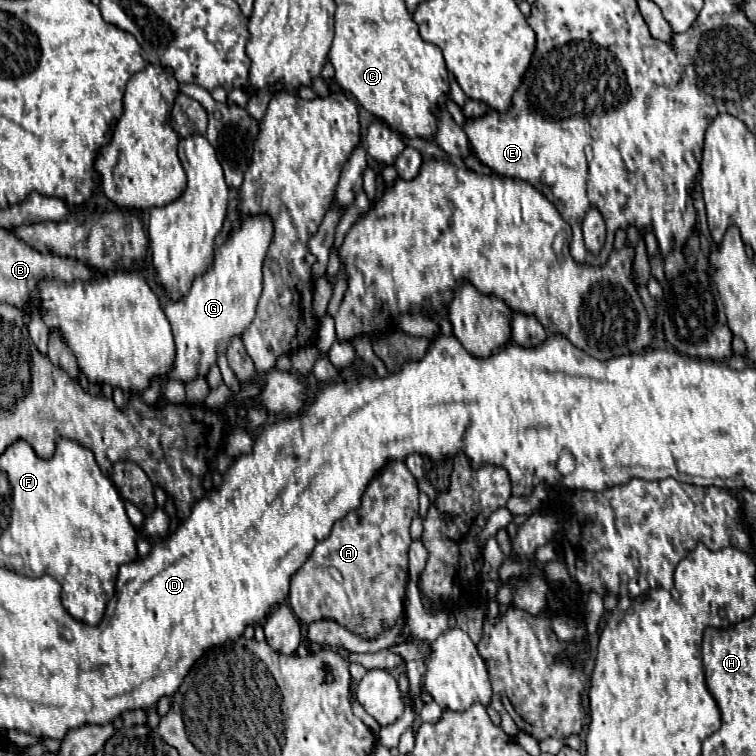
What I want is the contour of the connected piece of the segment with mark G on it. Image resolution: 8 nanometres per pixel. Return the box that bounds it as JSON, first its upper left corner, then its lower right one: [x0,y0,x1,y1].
[141,215,273,405]

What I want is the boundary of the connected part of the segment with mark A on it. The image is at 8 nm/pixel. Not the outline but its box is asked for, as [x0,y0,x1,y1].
[289,461,419,639]

